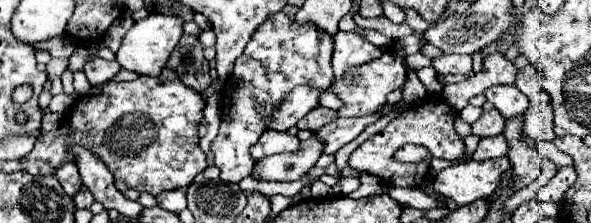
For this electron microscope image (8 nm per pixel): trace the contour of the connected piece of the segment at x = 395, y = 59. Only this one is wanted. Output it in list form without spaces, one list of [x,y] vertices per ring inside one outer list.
[[[394,51],[384,53],[382,57],[374,59],[368,65],[348,71],[344,81],[336,83],[336,87],[334,87],[336,95],[344,101],[344,107],[338,111],[338,115],[372,115],[372,113],[376,113],[386,103],[386,95],[390,91],[394,91],[396,87],[402,87],[402,83],[406,81],[406,73],[408,73],[408,69],[404,67],[402,57]]]

